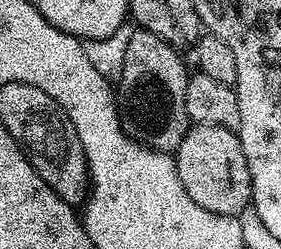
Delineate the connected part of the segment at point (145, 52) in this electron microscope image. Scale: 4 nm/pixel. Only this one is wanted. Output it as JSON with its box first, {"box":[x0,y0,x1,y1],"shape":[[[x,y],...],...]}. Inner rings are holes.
{"box":[120,27,192,153],"shape":[[[135,27],[128,39],[120,75],[120,116],[128,135],[156,152],[173,153],[180,146],[184,134],[192,127],[188,110],[184,110],[184,90],[188,67],[181,60],[179,49],[164,38]]]}

